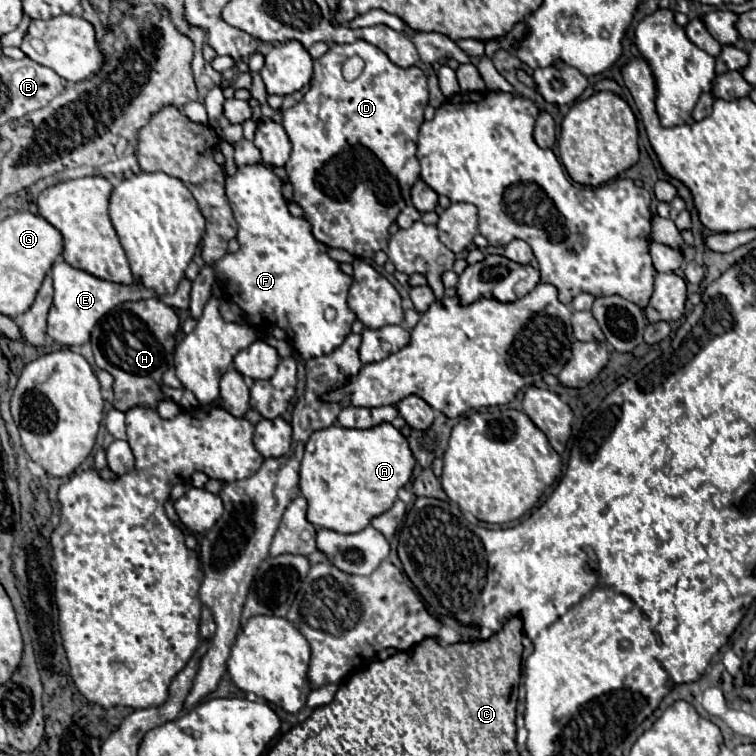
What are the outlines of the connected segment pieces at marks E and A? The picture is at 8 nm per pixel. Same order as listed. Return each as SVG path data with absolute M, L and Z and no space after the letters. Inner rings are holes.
M59 261L51 267L51 277L53 277L53 287L55 287L55 297L53 297L53 305L49 309L49 317L47 317L47 335L67 347L87 343L95 323L107 311L117 307L119 303L155 297L155 291L149 291L139 283L131 283L131 285L111 283L111 281L99 279L83 269L75 269L65 261Z
M391 423L371 429L345 429L331 425L315 431L301 461L301 495L307 499L307 521L337 533L357 533L373 517L385 513L397 499L397 491L411 479L415 459L407 439Z

